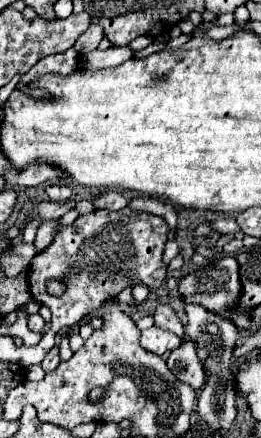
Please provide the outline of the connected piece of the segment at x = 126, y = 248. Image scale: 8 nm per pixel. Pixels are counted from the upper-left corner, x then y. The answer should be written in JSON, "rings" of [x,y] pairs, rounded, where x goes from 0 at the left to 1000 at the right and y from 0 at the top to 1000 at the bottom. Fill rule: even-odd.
{"rings":[[[360,479],[299,493],[291,507],[215,534],[199,557],[138,580],[107,612],[107,653],[138,689],[169,694],[199,712],[199,758],[337,735],[345,721],[460,662],[521,648],[552,648],[575,662],[621,653],[636,635],[636,607],[621,603],[621,575],[636,557],[644,511],[621,493],[567,484],[467,479]],[[184,639],[245,648],[238,676],[199,676],[176,662]]]}

